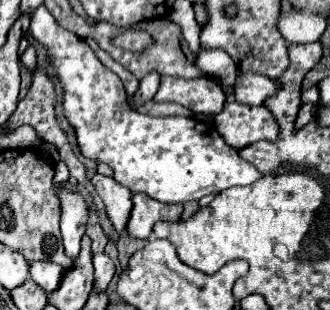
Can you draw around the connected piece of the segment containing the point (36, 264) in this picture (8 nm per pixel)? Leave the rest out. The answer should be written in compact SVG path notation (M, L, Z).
M32 261L30 265L30 279L40 285L46 293L52 293L56 289L56 285L60 285L62 273L64 269L52 261Z

